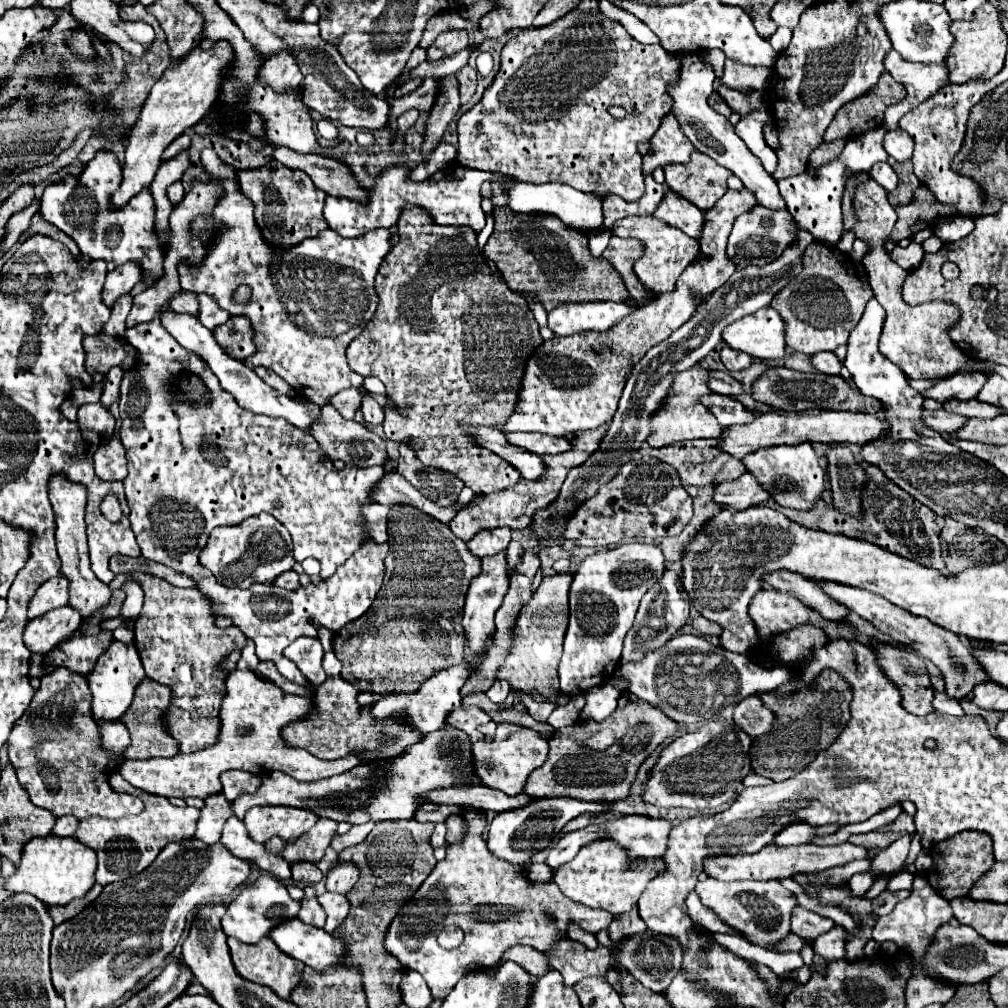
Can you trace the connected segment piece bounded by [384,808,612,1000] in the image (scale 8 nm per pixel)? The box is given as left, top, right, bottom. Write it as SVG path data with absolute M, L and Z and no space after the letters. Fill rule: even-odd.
M466 808L462 812L462 818L468 824L464 840L460 844L446 846L446 860L436 864L436 868L422 882L422 886L412 896L412 900L408 900L398 910L398 914L394 916L390 928L386 930L386 936L384 936L384 950L390 956L394 956L404 970L420 972L436 1000L444 998L446 992L450 992L450 988L454 988L454 984L464 974L468 974L472 970L496 966L496 962L500 960L500 956L506 948L512 948L516 944L526 944L526 946L532 946L542 952L542 948L550 948L550 944L556 944L558 940L566 940L568 922L576 922L586 932L596 934L602 928L608 928L610 920L612 920L610 912L592 910L588 906L582 906L582 904L566 898L554 882L538 884L538 882L526 880L524 876L518 874L518 870L510 862L492 854L486 846L486 840L482 838L482 834L486 830L486 812L484 810ZM444 926L460 926L464 930L464 942L460 948L444 950L436 942L436 938Z

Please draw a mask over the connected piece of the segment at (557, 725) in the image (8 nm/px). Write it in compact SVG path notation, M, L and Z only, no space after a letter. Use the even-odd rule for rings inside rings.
M578 695L564 707L556 708L549 716L547 722L554 729L561 729L575 724L578 721L579 713L585 705L584 695Z

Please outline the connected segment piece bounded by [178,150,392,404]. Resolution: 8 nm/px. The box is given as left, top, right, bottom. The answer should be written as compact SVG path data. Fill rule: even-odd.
M202 150L202 164L206 172L212 176L212 182L222 184L226 190L224 196L218 200L218 206L214 208L212 216L200 216L198 222L194 222L194 234L206 228L216 228L216 240L210 244L206 260L200 268L180 264L180 276L182 276L182 288L194 294L210 294L220 308L228 310L230 314L246 314L250 316L256 332L256 354L254 366L264 366L280 374L292 388L298 392L298 396L314 400L316 404L326 404L326 396L334 396L344 388L360 388L362 376L356 376L348 364L346 364L346 348L348 344L364 330L364 326L370 322L370 318L376 312L378 306L378 294L374 290L374 278L382 264L382 260L392 250L390 228L376 228L366 232L364 236L356 238L344 238L334 230L324 230L314 240L304 240L302 244L280 250L262 240L262 234L258 232L258 226L254 224L254 210L250 200L246 200L238 188L236 172L222 164L214 150ZM240 284L246 284L252 288L252 296L246 304L236 304L234 292Z

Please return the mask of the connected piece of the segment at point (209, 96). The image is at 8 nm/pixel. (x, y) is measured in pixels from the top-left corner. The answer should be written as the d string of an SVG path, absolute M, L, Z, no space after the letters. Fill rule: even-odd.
M224 40L210 50L200 50L198 46L194 46L194 52L190 52L190 56L178 60L178 64L172 64L164 72L164 76L152 86L146 102L142 104L140 118L136 120L126 138L122 182L120 188L112 194L114 208L122 208L124 204L128 204L132 196L136 196L142 188L148 188L152 184L156 170L162 164L164 148L184 132L192 130L194 124L198 124L204 118L204 114L212 108L214 100L218 98L222 72L232 62L234 54L230 52L230 44L226 44Z

